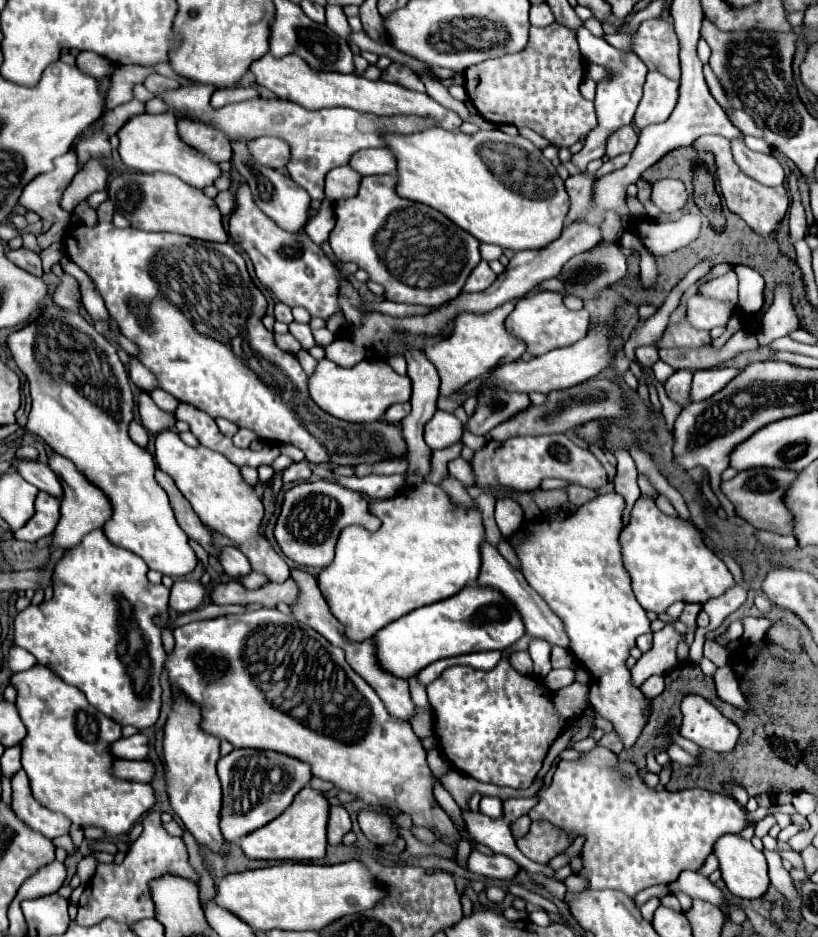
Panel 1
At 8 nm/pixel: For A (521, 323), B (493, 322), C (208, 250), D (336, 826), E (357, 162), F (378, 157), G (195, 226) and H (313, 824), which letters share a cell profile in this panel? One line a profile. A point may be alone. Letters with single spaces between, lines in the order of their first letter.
A
B
C
D
E F
G
H

